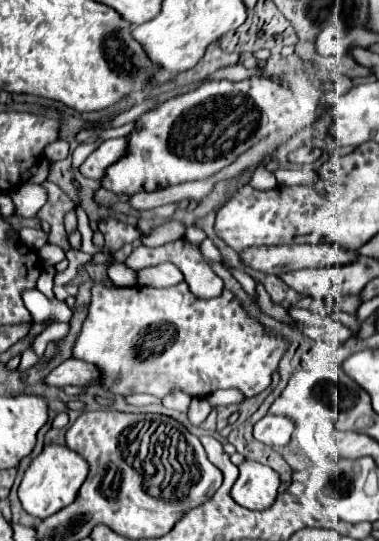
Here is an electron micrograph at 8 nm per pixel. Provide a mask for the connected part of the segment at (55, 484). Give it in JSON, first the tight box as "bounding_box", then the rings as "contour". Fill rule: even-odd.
{"bounding_box":[18,443,90,519],"contour":[[[56,443],[46,445],[44,451],[30,463],[30,467],[24,473],[24,479],[18,487],[18,495],[20,495],[24,509],[38,519],[46,519],[52,513],[58,513],[72,501],[76,501],[78,489],[82,487],[84,479],[88,477],[88,471],[90,471],[90,465],[84,461],[84,457],[80,453],[68,449],[66,445],[56,445]]]}

